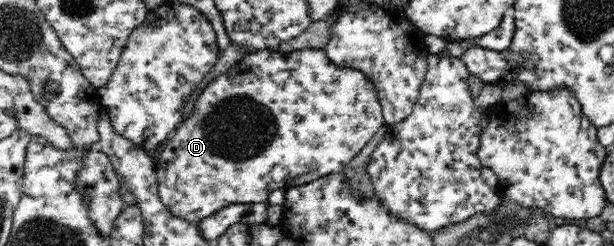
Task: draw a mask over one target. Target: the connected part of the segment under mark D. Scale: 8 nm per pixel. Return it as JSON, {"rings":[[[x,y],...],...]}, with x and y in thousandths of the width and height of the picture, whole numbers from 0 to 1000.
{"rings":[[[428,199],[399,220],[386,260],[373,276],[368,301],[355,305],[324,378],[311,463],[288,508],[282,557],[269,581],[257,638],[251,638],[257,785],[277,866],[314,911],[381,825],[430,825],[446,772],[485,760],[489,748],[521,728],[528,711],[555,703],[559,679],[590,614],[590,598],[625,504],[627,484],[607,337],[581,280],[544,264],[526,199],[485,199],[472,215]]]}

